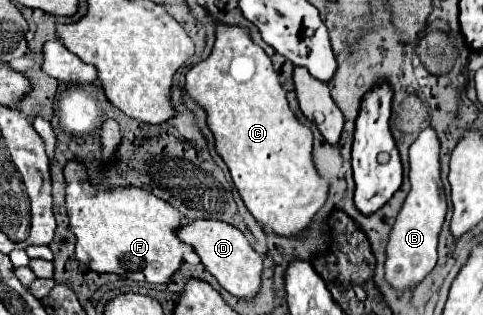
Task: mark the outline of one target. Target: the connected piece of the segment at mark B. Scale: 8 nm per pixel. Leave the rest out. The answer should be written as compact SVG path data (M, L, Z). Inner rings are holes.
M425 128L419 138L409 148L409 180L411 192L395 220L395 226L387 244L385 280L395 290L405 290L411 284L419 284L437 264L437 236L441 232L447 202L441 184L441 164L439 164L439 138L433 128Z

